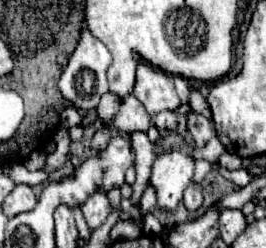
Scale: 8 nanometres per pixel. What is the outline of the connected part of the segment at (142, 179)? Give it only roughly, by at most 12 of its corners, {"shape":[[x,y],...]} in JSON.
{"shape":[[143,131],[131,133],[137,181],[131,201],[139,205],[149,187],[155,153]]}

